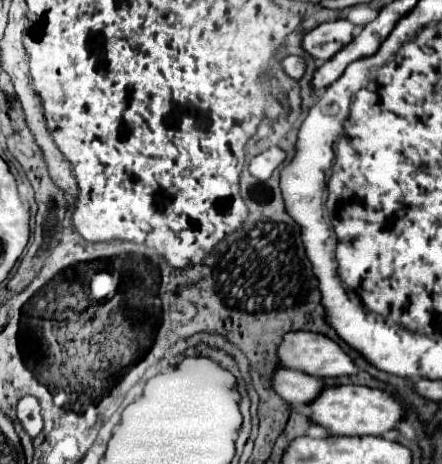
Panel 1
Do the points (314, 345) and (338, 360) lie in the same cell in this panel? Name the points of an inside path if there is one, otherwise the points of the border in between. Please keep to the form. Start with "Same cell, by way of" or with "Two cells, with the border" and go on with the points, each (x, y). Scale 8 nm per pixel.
Same cell, by way of (327, 351)

